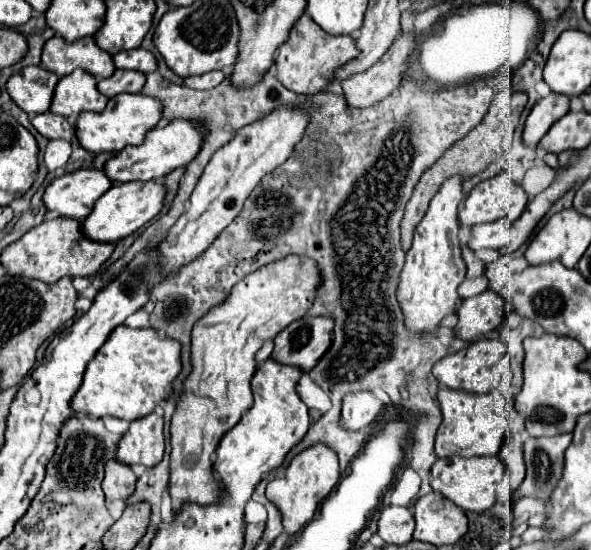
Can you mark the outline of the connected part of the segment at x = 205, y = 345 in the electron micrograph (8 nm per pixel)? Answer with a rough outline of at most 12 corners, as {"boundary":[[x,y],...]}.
{"boundary":[[262,266],[192,330],[170,424],[170,498],[216,504],[212,456],[252,406],[256,352],[320,286]]}

